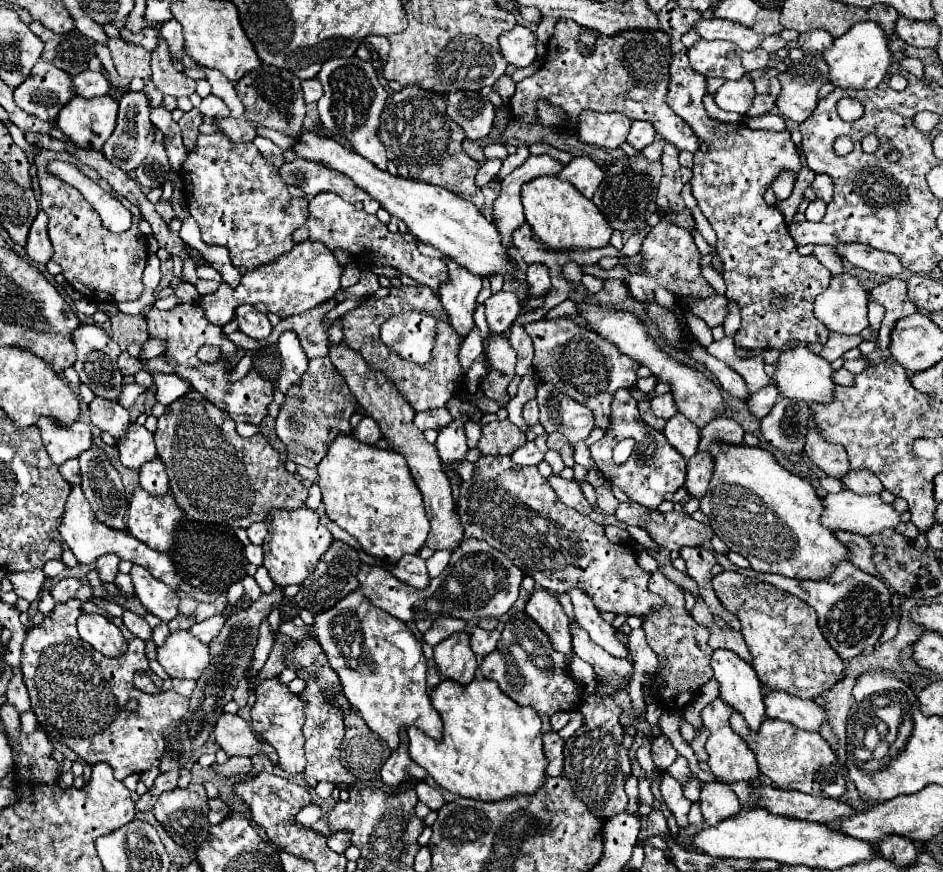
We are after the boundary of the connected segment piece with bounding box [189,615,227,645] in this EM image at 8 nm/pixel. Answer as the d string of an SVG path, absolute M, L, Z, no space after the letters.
M215 615L215 617L211 617L211 619L205 619L205 621L201 621L201 623L195 623L189 631L191 631L201 643L209 645L209 643L213 641L213 637L219 635L219 629L223 627L225 619L227 619L225 615Z

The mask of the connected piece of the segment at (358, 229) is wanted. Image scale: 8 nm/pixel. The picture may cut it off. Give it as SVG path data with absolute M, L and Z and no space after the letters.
M319 193L309 201L307 227L309 227L311 241L321 241L331 251L335 251L335 249L347 251L349 255L355 257L357 265L361 265L361 267L363 265L395 267L401 273L407 273L409 277L413 277L417 283L431 287L435 295L437 295L437 287L441 287L441 283L449 281L447 263L443 259L431 259L431 257L421 255L417 251L417 243L411 233L405 233L405 235L391 233L383 223L379 223L379 219L375 215L357 211L351 203L343 201L335 193Z

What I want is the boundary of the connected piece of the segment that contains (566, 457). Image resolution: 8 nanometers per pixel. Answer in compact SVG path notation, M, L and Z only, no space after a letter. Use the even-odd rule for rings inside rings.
M551 433L547 437L547 445L549 445L549 449L555 449L561 455L561 459L563 459L563 463L567 467L575 465L575 461L573 461L573 447L561 433Z

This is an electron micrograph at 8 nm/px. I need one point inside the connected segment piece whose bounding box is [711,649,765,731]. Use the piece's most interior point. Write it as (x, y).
(740, 688)

